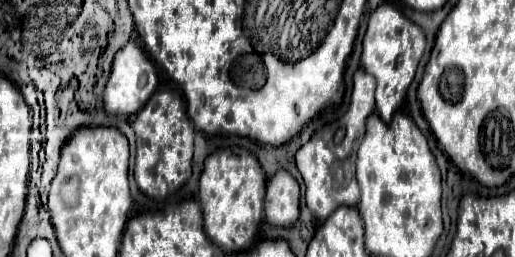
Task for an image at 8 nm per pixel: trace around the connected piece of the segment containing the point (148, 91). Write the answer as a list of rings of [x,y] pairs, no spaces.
[[[127,43],[113,59],[113,69],[103,93],[105,109],[113,115],[135,115],[143,107],[143,103],[147,103],[147,99],[155,93],[157,85],[159,85],[159,75],[153,59],[145,55],[145,51],[139,45]]]

